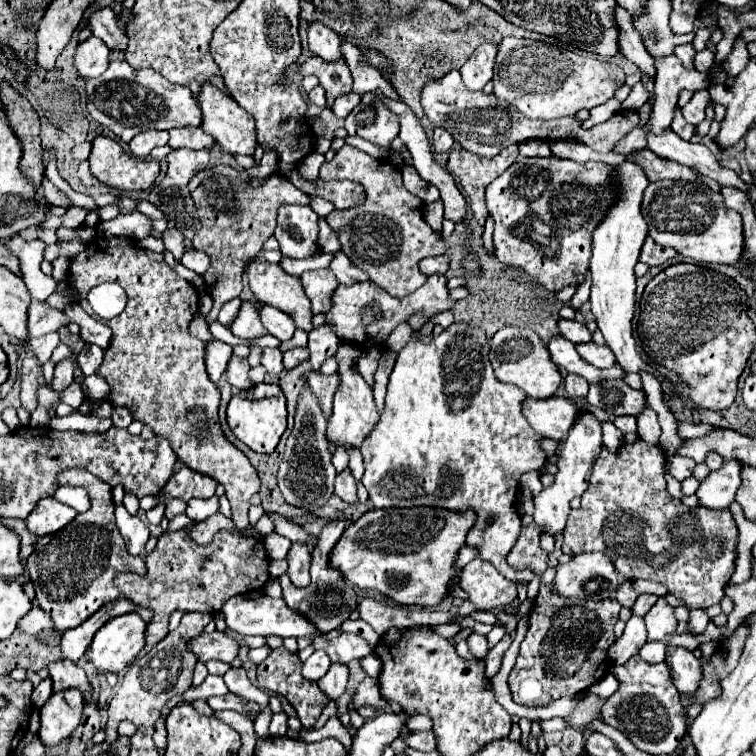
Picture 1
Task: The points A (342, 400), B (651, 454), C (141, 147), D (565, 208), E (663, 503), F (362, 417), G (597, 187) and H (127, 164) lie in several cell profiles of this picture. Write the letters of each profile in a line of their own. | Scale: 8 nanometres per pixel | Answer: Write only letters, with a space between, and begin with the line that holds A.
A F
B E
C
D G
H

